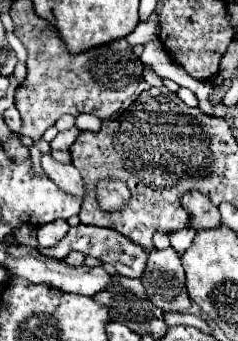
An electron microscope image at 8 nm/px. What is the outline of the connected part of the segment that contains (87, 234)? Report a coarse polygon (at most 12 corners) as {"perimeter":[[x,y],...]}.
{"perimeter":[[69,228],[47,256],[73,250],[113,264],[117,274],[139,278],[147,250],[113,228]]}

